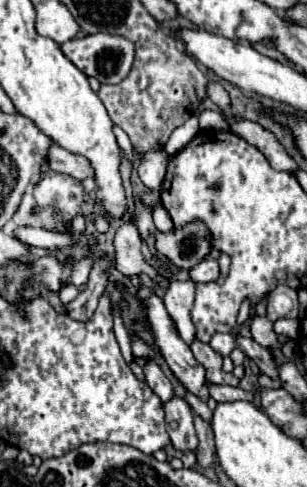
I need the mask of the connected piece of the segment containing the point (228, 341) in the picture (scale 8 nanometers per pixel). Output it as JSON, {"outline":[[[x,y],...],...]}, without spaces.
{"outline":[[[217,334],[217,336],[213,336],[213,340],[209,342],[209,346],[211,346],[215,352],[219,352],[221,356],[229,356],[229,354],[237,348],[235,338],[233,338],[231,334]]]}

